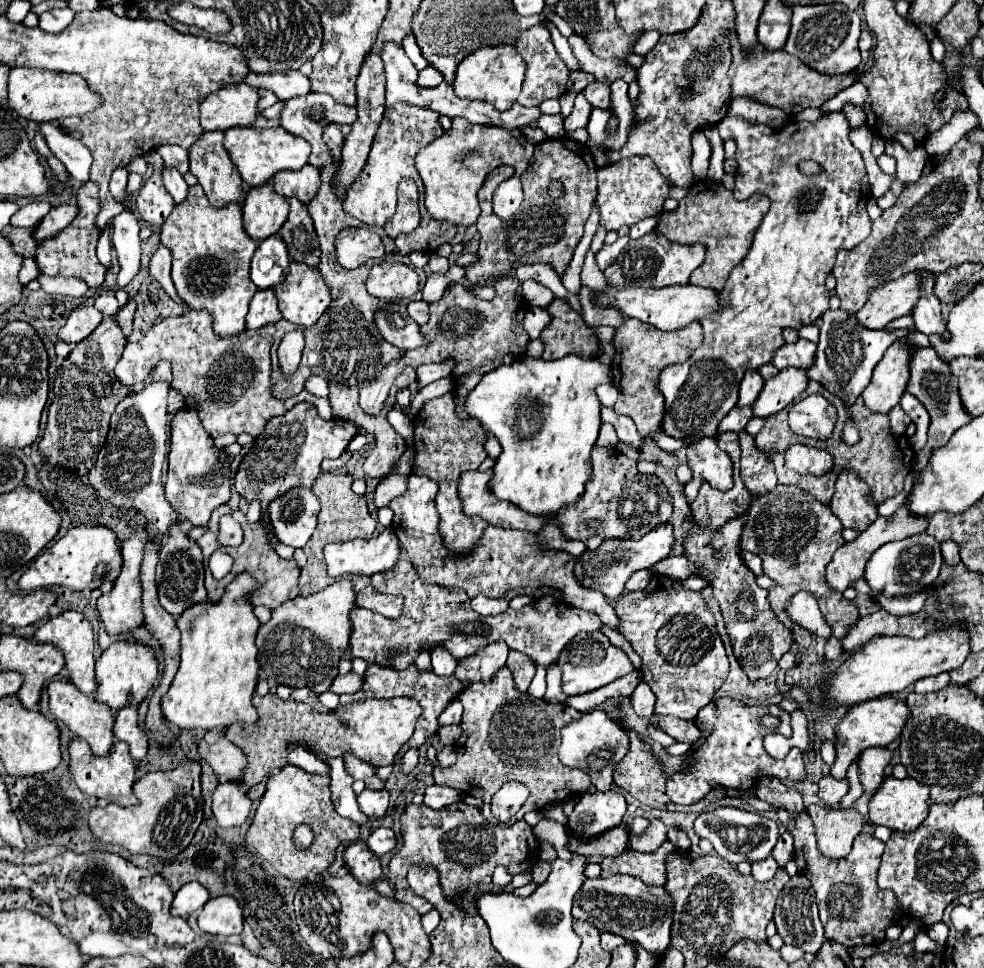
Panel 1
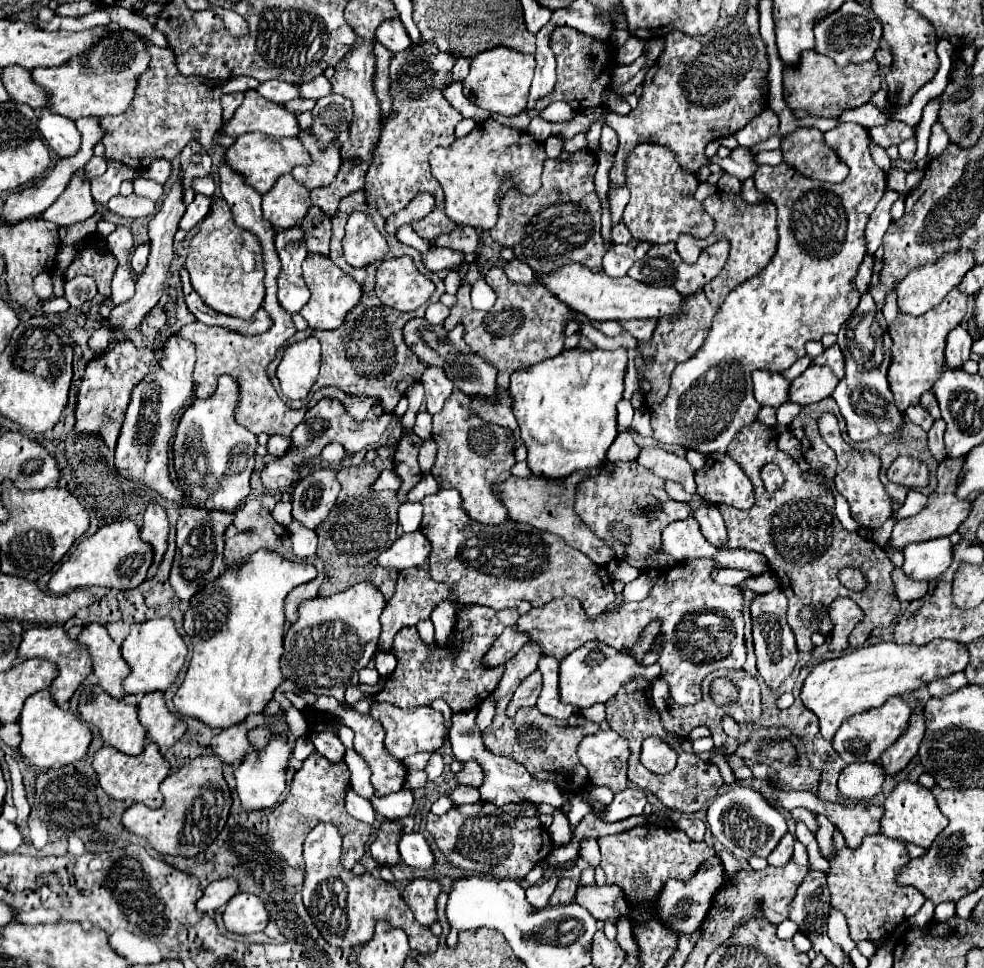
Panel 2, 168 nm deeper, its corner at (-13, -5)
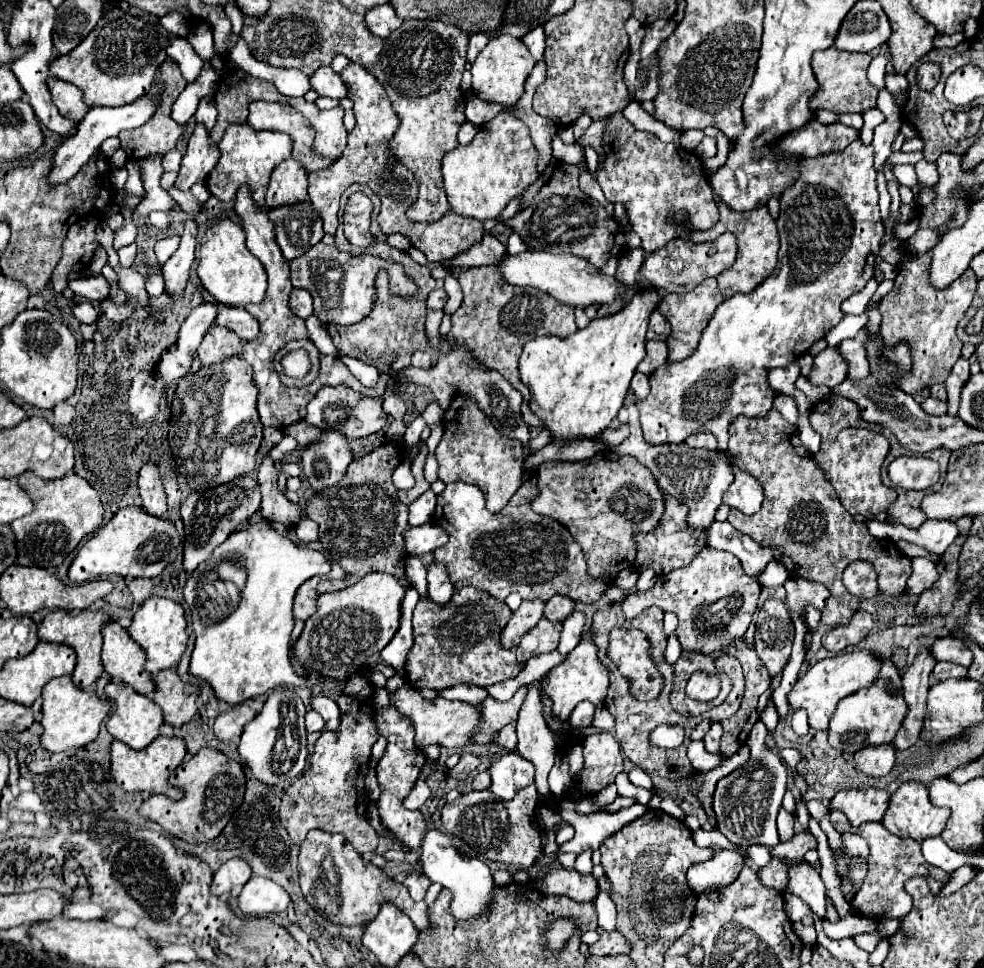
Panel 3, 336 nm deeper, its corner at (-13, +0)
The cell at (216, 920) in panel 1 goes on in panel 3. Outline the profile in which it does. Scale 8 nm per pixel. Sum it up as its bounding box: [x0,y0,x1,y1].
[238,878,290,916]

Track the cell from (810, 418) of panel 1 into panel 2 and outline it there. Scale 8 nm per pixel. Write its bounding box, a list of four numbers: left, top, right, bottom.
[818,413,892,529]

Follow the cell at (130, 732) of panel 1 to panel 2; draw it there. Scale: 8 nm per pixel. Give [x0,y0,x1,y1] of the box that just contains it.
[138,693,186,751]

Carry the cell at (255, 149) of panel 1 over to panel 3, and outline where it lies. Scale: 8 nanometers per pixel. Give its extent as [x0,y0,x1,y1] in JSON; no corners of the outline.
[206,124,292,208]

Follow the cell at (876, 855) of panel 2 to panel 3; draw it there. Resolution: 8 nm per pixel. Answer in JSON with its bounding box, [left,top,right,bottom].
[830,810,942,922]

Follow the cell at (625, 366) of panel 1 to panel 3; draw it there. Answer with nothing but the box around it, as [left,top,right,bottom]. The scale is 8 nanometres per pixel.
[658,278,724,364]

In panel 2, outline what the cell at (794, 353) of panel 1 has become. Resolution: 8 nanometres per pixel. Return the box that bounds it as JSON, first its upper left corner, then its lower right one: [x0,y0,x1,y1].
[814,345,844,377]

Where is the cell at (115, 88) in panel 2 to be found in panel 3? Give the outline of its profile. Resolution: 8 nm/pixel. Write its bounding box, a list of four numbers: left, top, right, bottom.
[50,8,170,106]

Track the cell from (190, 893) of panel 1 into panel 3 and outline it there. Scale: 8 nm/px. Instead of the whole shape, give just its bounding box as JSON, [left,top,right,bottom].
[210,858,250,898]

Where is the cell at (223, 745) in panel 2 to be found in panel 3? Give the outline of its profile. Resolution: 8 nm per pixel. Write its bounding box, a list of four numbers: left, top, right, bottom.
[214,704,256,742]

